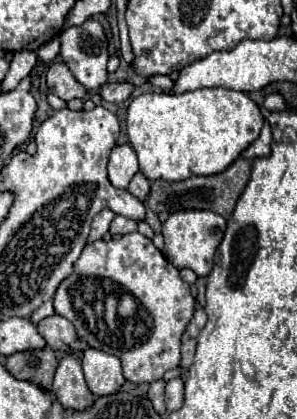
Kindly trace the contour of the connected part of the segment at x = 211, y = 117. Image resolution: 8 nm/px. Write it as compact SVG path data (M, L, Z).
M197 89L181 95L145 93L129 105L127 135L139 157L139 171L149 181L181 181L227 169L259 137L263 121L257 103L233 89Z

